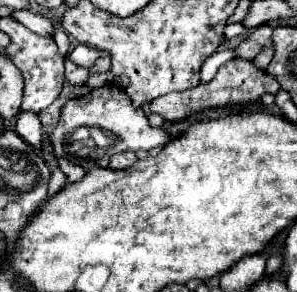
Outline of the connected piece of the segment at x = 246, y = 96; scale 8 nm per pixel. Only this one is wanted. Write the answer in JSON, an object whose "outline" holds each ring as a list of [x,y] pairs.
{"outline":[[[235,58],[235,60],[227,62],[225,66],[221,66],[211,82],[199,84],[197,88],[191,88],[185,92],[169,92],[169,94],[153,100],[151,112],[161,114],[167,122],[179,122],[179,120],[189,118],[189,114],[193,114],[193,112],[203,112],[207,108],[221,108],[221,106],[229,106],[229,104],[251,104],[251,102],[257,102],[263,94],[275,96],[279,90],[281,90],[281,86],[271,74],[259,70],[249,60]]]}

